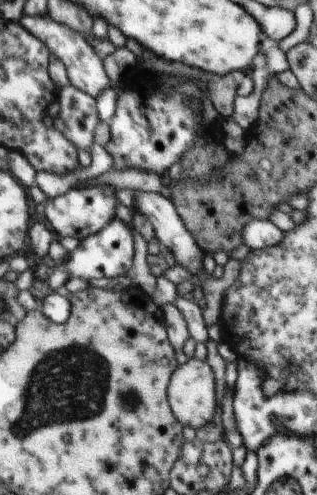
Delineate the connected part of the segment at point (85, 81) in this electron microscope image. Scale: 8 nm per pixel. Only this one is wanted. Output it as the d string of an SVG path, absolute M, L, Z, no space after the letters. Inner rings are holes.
M22 16L17 23L24 28L30 28L30 32L34 32L34 36L38 36L38 40L43 40L50 52L64 63L69 84L73 87L89 94L92 98L96 98L102 91L113 86L109 75L105 72L102 58L98 56L94 48L81 34L74 32L73 29L68 28L66 25L51 21L48 16L28 18Z

